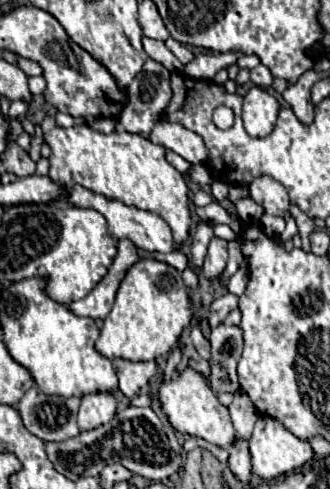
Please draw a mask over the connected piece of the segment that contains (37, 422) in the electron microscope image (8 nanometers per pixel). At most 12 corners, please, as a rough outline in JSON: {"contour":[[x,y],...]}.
{"contour":[[36,386],[18,404],[24,426],[46,442],[80,434],[80,398]]}

